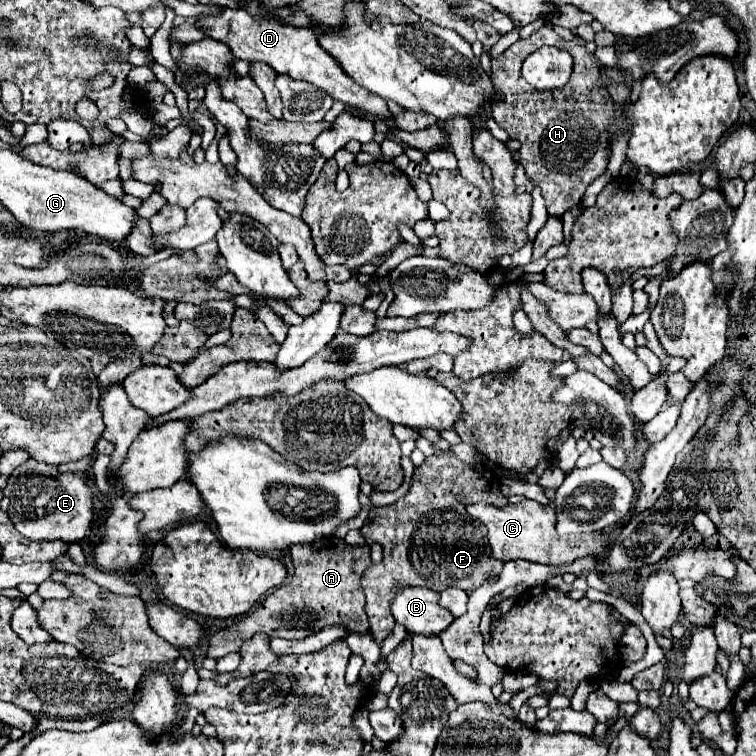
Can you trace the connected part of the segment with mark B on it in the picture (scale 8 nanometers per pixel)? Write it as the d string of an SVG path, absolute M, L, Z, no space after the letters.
M405 585L397 589L391 603L393 619L409 633L439 635L453 623L453 615L439 607L439 593L429 587Z

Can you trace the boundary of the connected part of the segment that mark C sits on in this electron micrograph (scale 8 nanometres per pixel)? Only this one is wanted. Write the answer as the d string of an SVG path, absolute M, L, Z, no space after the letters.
M457 497L467 513L475 519L479 519L487 527L487 539L491 547L491 557L499 561L515 561L525 559L531 563L543 563L543 565L571 565L575 559L585 555L603 555L603 551L609 545L609 535L605 533L589 533L589 535L567 535L561 537L555 533L555 521L553 521L553 507L541 507L537 501L521 501L517 505L505 505L495 507L489 503L467 503L463 497Z

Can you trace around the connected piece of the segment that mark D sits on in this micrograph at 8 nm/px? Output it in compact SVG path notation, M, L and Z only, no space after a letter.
M221 9L219 13L213 13L209 17L197 17L195 27L201 29L207 37L225 43L231 49L235 59L245 59L249 63L263 61L263 63L271 65L277 73L289 73L289 77L293 77L293 79L309 81L309 83L317 85L319 89L325 89L335 101L343 101L345 105L349 105L361 113L367 113L373 117L387 117L387 121L393 119L387 109L387 103L381 97L377 97L375 93L371 93L365 87L361 87L359 83L355 83L349 75L345 75L343 69L337 65L337 61L333 57L329 57L329 53L325 53L325 49L321 49L317 35L309 29L299 29L275 15L255 17L245 9L239 9L239 11Z

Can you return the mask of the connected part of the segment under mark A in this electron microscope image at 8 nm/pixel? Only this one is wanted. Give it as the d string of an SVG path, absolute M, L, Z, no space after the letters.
M331 535L305 545L291 547L293 575L283 587L271 591L251 613L227 629L217 631L207 649L207 657L219 659L231 651L237 651L243 641L255 633L269 633L269 637L301 639L325 625L349 625L355 633L367 633L369 623L365 615L365 593L359 585L361 573L371 565L369 545L351 547L343 539Z

